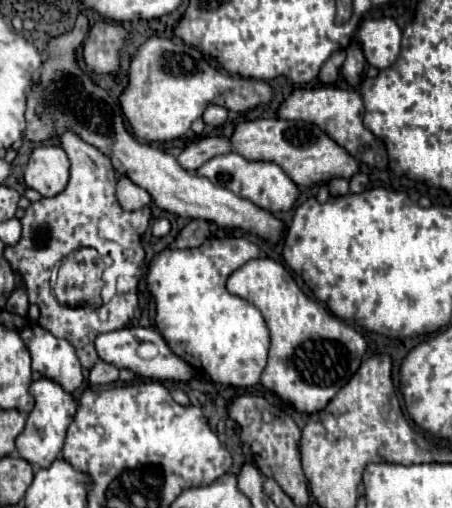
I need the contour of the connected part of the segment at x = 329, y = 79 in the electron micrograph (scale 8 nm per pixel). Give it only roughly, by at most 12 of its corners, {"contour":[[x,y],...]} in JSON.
{"contour":[[345,52],[333,54],[319,72],[323,84],[333,84],[339,78],[339,66]]}

